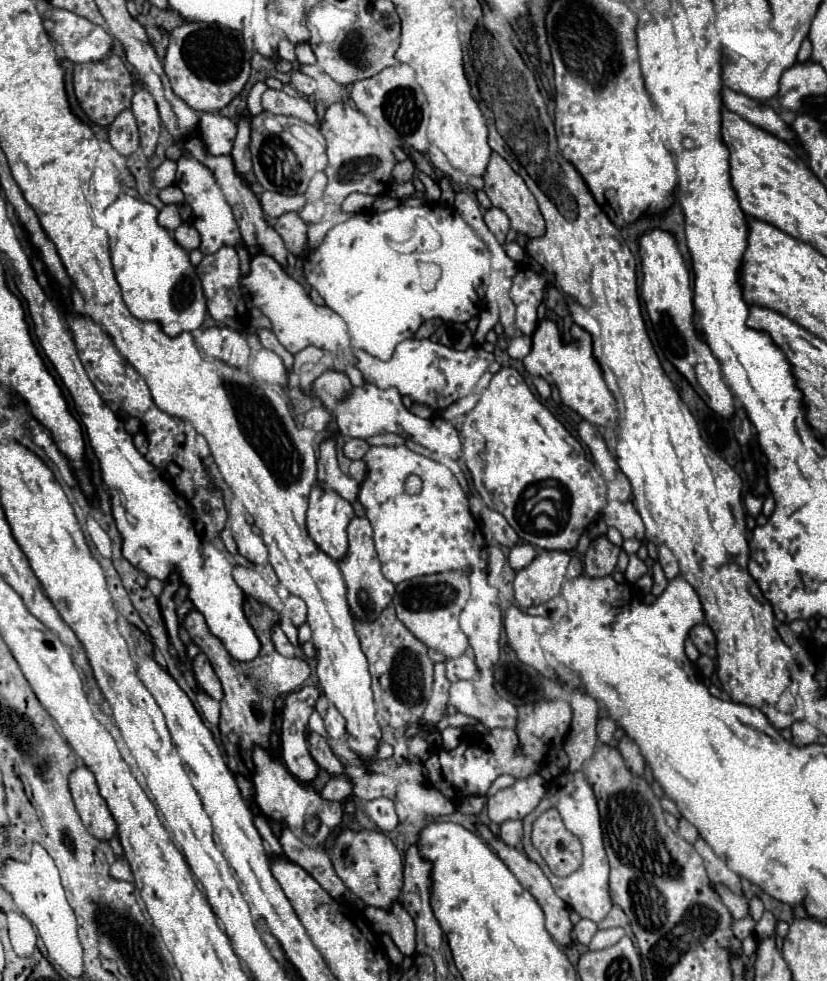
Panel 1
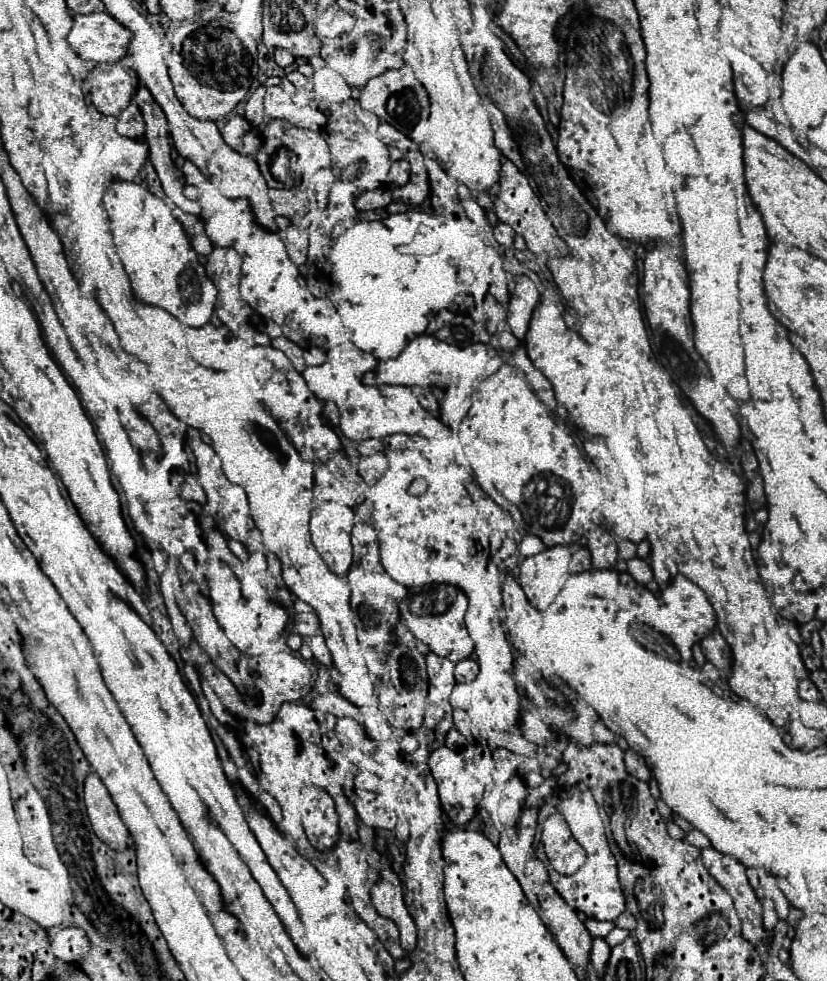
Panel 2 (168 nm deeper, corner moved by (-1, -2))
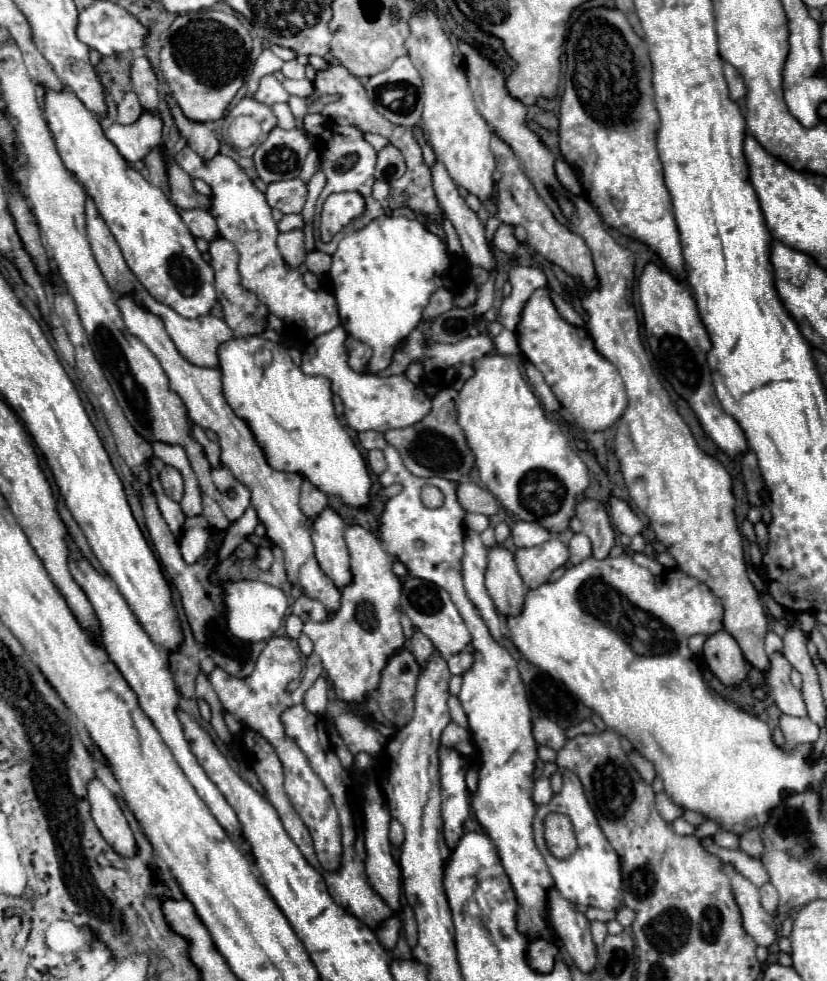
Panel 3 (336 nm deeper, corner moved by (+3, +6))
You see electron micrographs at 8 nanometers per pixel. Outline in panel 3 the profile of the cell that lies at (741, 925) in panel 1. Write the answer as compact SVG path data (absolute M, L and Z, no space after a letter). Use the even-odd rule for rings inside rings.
M721 864L723 874L729 876L731 880L731 888L737 900L737 906L741 910L741 918L743 918L743 928L745 932L759 944L759 946L769 946L775 942L777 938L777 930L773 924L773 916L767 914L761 908L759 902L759 890L757 886L753 886L745 876L741 876L733 864Z

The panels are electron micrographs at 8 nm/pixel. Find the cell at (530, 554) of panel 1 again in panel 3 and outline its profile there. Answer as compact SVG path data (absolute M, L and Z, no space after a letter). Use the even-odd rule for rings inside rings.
M519 520L519 522L515 522L515 526L511 530L511 538L517 548L531 548L531 546L539 546L541 542L547 542L551 538L551 534L535 522Z

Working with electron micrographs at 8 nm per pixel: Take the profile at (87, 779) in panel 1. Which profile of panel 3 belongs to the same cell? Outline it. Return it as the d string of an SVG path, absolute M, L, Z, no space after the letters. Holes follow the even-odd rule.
M93 778L87 784L87 800L91 804L93 822L109 846L113 846L121 856L133 856L135 838L119 808L117 798L103 786L101 780Z

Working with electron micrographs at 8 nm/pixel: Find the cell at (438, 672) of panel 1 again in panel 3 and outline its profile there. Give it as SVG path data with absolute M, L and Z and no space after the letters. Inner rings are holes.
M415 630L413 638L411 638L411 650L415 654L415 660L425 666L429 662L429 658L435 654L435 646L429 642L429 638L425 638L419 630Z

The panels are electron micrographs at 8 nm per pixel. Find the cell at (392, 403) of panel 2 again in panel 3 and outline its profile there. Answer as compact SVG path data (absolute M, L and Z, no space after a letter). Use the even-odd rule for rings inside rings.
M337 326L331 332L317 336L303 352L301 370L305 374L325 376L331 380L331 390L343 400L345 420L355 432L365 432L365 430L387 432L389 428L405 428L421 422L425 414L429 414L431 398L425 392L421 394L413 386L413 382L409 382L405 376L379 378L379 376L357 374L349 366L349 352L345 348L345 340L347 332L343 330L343 326Z

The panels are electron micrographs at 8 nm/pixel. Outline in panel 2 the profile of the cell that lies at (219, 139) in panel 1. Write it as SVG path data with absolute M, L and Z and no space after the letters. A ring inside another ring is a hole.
M231 116L223 126L223 138L233 150L241 152L241 140L251 130L253 130L253 126L249 124L249 120L245 116Z

